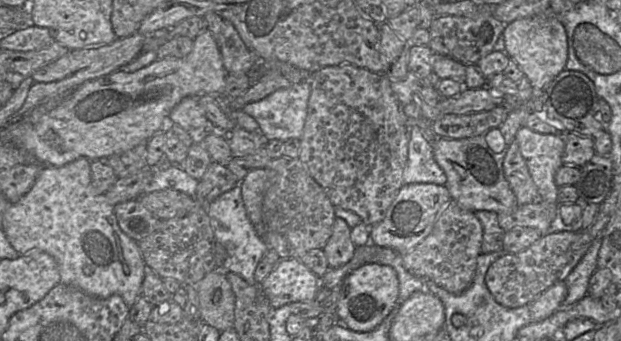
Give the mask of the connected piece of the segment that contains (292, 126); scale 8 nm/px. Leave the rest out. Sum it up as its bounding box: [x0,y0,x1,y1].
[242,81,311,141]

